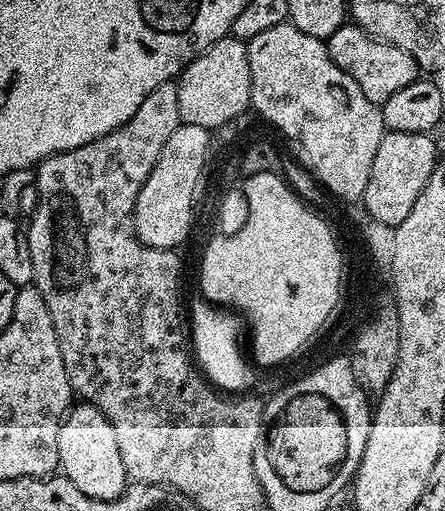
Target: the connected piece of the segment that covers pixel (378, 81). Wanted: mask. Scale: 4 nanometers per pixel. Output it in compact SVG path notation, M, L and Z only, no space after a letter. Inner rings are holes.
M347 23L340 26L334 34L325 38L325 43L328 55L332 55L332 63L336 63L340 71L352 75L352 79L360 83L360 91L364 91L364 96L373 105L380 107L389 97L396 95L396 91L419 80L419 67L408 51L400 51L400 47L392 47L392 43L371 37L359 25Z

